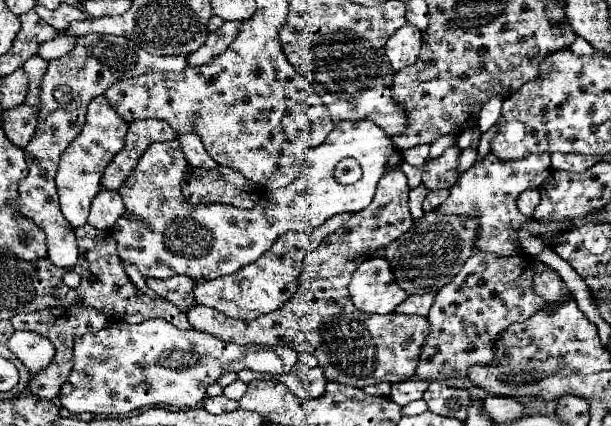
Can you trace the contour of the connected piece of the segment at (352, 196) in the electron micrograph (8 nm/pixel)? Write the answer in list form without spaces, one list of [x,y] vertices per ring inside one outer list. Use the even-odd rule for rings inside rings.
[[[339,121],[327,139],[309,149],[305,165],[295,183],[273,191],[273,203],[261,201],[253,209],[237,209],[231,205],[191,205],[183,201],[181,179],[187,167],[179,141],[153,143],[139,159],[133,173],[119,189],[125,211],[135,215],[119,217],[113,227],[117,253],[121,261],[131,261],[145,277],[169,279],[173,275],[189,275],[215,279],[239,271],[243,265],[259,259],[275,239],[287,231],[303,231],[321,227],[337,213],[355,213],[365,209],[373,197],[379,177],[385,173],[387,161],[395,153],[389,137],[371,121]],[[353,157],[363,169],[363,177],[353,185],[341,185],[333,177],[337,161]]]

